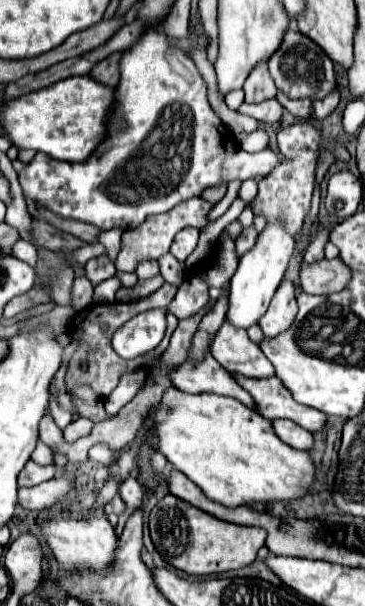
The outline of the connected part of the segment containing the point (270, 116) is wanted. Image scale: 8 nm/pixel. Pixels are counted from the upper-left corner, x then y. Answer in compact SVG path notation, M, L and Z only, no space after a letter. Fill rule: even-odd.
M270 98L270 100L264 100L260 104L242 104L238 112L256 118L264 126L274 126L274 124L280 122L284 108L278 104L278 100L272 100Z

